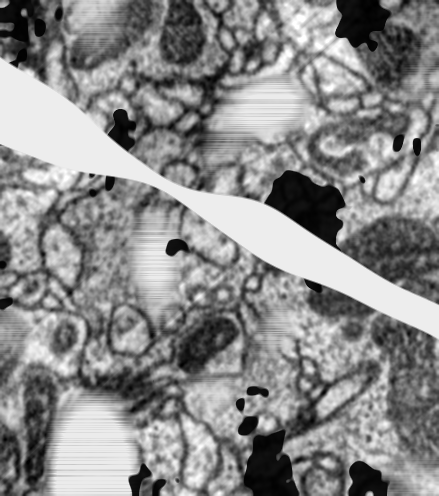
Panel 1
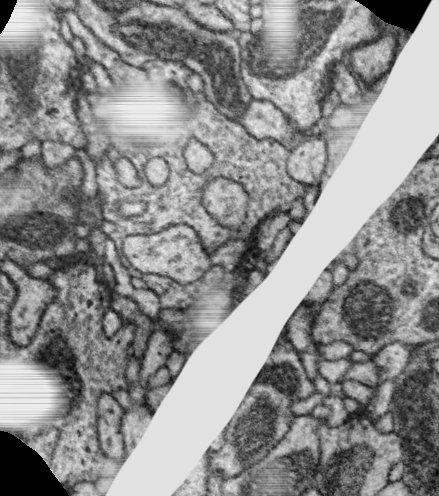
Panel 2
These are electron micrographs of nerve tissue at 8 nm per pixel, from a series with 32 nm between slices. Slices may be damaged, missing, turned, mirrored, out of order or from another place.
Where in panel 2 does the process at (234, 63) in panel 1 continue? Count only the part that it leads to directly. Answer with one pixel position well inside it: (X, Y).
(332, 370)

